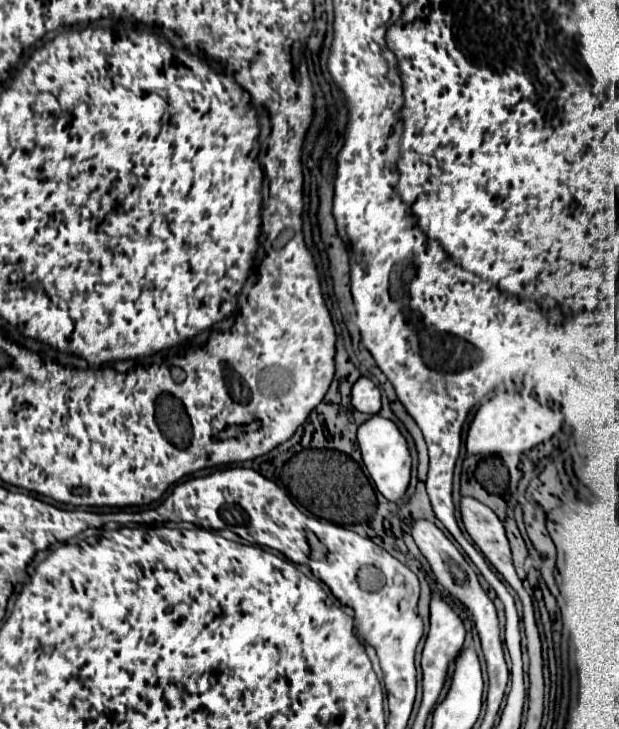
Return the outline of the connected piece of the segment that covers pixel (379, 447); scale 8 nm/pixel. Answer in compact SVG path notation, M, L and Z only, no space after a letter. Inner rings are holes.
M376 414L358 428L358 444L362 450L364 464L370 472L376 488L390 502L398 502L410 484L410 472L412 472L412 456L408 450L408 442L400 434L398 426L392 420L386 420Z

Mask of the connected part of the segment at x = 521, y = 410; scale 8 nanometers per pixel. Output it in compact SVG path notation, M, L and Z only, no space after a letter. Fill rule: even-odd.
M500 392L482 404L470 424L466 448L468 454L512 454L512 452L526 452L536 444L550 440L562 426L562 414L542 406L532 394L522 396L518 392Z

